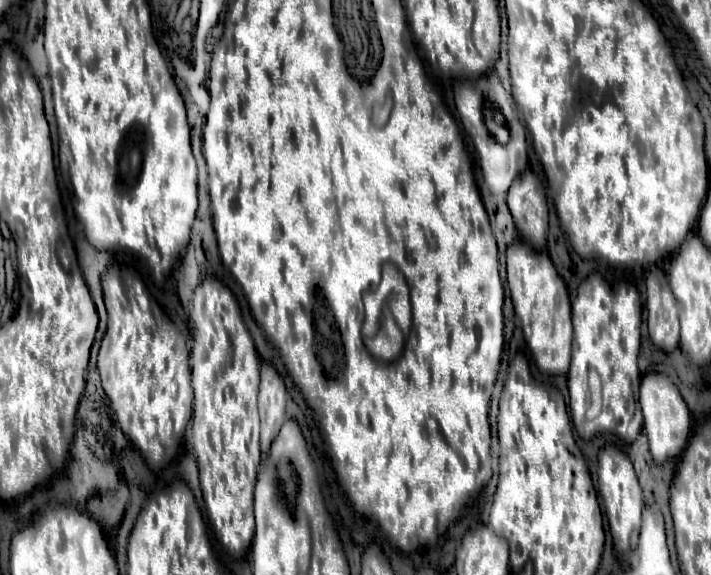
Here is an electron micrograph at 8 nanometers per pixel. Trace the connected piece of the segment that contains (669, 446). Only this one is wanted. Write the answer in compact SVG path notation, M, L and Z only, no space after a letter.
M657 372L645 374L641 380L639 402L641 402L643 418L645 418L643 430L647 432L649 448L651 448L655 462L663 464L667 458L675 458L677 454L681 454L681 450L687 444L689 430L691 430L691 412L683 400L681 392L673 384L673 380L667 374L657 374Z

